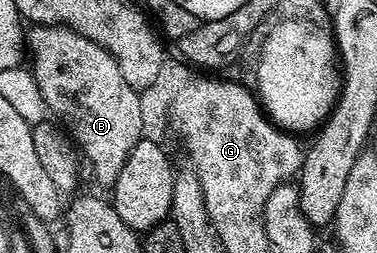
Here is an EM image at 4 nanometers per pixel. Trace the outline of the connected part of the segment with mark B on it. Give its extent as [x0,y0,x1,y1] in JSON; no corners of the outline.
[24,25,143,188]

